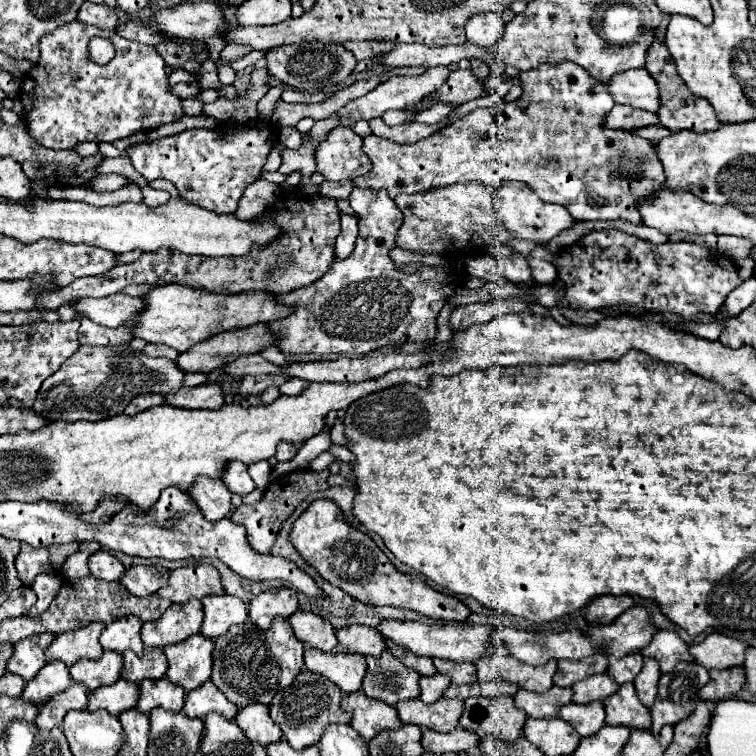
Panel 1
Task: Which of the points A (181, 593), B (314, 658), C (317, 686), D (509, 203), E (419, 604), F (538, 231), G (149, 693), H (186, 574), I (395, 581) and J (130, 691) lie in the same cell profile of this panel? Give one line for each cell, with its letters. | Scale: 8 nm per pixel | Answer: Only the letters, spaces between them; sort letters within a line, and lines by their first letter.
A H
B
C
D F
E I
G
J

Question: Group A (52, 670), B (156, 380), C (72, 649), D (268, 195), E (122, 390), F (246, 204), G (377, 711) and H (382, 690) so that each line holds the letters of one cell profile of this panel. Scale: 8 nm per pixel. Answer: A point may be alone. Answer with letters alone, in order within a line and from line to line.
A
B E
C
D F
G
H

